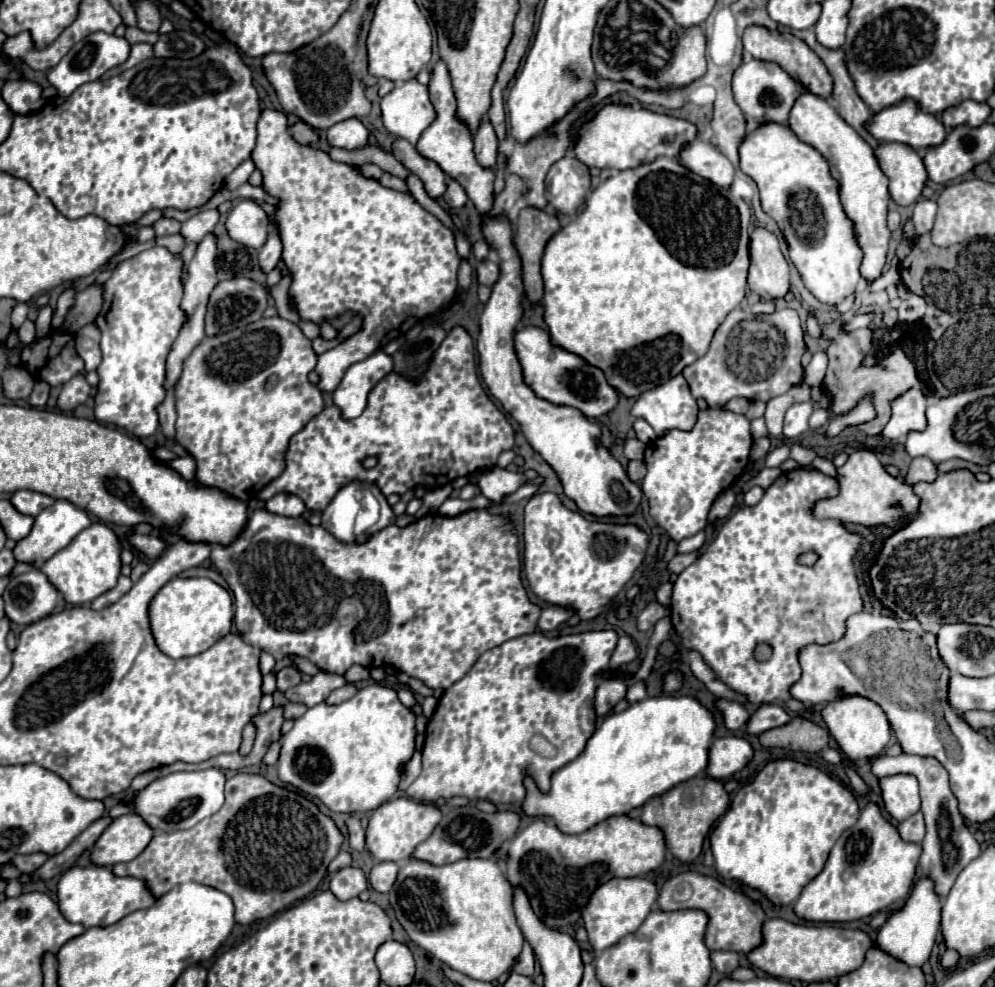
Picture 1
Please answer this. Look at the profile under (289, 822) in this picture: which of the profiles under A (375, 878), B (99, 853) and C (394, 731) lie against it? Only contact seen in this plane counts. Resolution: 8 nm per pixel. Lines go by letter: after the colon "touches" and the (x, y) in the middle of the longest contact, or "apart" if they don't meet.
A: apart
B: touches (137, 855)
C: touches (298, 790)

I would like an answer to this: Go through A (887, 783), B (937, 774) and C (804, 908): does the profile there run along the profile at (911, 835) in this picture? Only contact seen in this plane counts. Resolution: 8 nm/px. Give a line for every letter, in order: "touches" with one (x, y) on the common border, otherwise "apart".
A: touches (910, 816)
B: touches (925, 825)
C: touches (902, 837)

